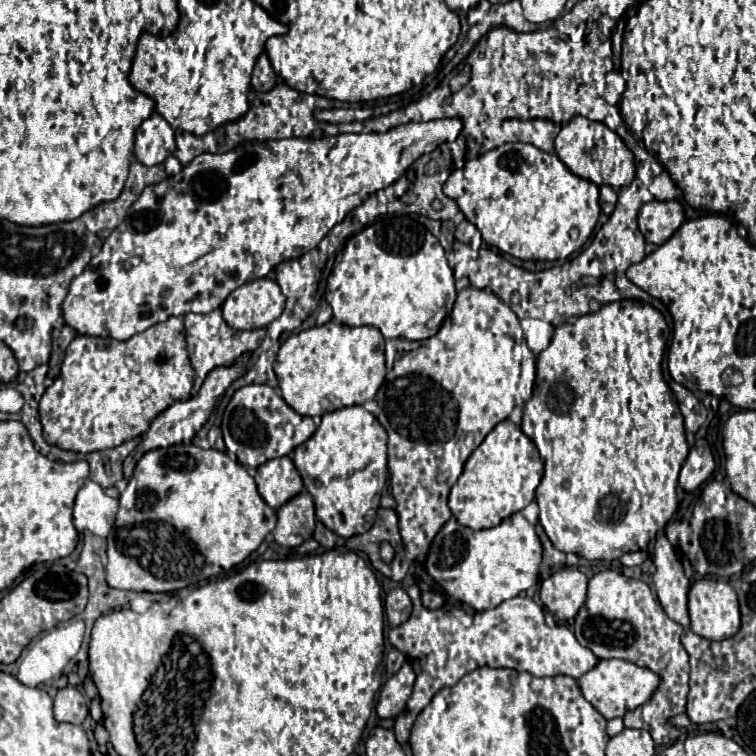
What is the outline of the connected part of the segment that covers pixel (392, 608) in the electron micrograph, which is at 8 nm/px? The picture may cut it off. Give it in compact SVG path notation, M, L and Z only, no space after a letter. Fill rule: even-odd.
M394 588L386 594L384 608L389 624L400 626L402 622L408 620L410 612L412 612L412 602L402 588Z

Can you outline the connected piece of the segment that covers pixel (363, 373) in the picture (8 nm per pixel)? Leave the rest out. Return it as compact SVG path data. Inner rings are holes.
M330 320L324 326L292 334L278 350L274 372L282 398L302 416L324 416L338 408L364 404L376 396L386 378L384 336L372 326L352 328Z

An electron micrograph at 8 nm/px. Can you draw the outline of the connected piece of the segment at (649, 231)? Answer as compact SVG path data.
M652 200L640 208L638 228L650 244L664 244L684 222L684 210L678 200Z

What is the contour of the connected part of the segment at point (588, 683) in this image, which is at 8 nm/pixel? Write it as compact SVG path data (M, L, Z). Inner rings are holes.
M600 660L590 672L586 672L584 676L578 678L578 686L584 694L584 698L606 718L612 720L616 716L624 716L628 710L638 708L640 704L644 704L652 692L656 690L660 678L648 670L648 668L640 668L632 662L626 660Z

